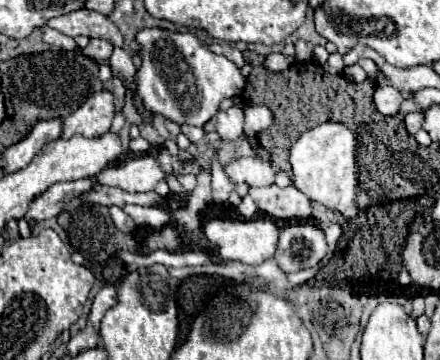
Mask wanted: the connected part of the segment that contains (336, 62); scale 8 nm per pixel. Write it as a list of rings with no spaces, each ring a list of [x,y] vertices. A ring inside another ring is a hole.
[[[330,54],[330,58],[328,58],[328,64],[326,64],[326,70],[330,72],[330,74],[340,74],[342,70],[344,70],[344,60],[342,60],[342,54]]]

